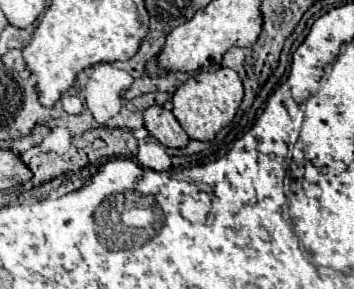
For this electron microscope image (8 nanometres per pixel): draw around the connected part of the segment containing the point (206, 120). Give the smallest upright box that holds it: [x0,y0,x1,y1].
[172,69,244,141]

